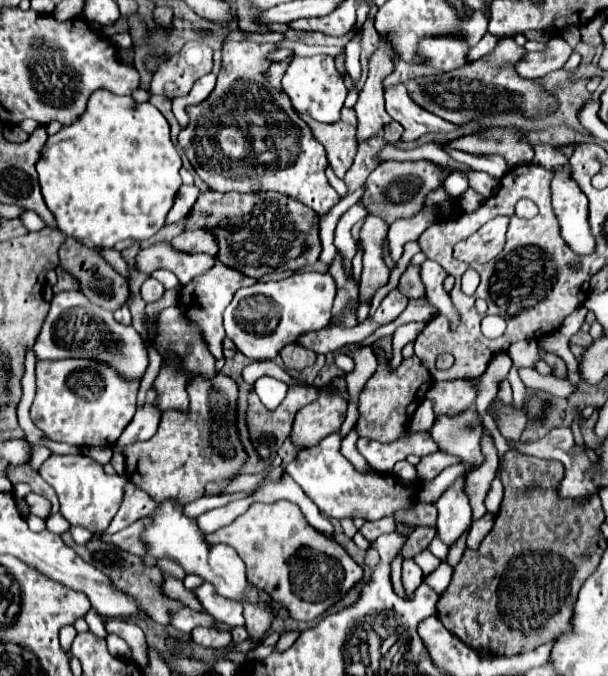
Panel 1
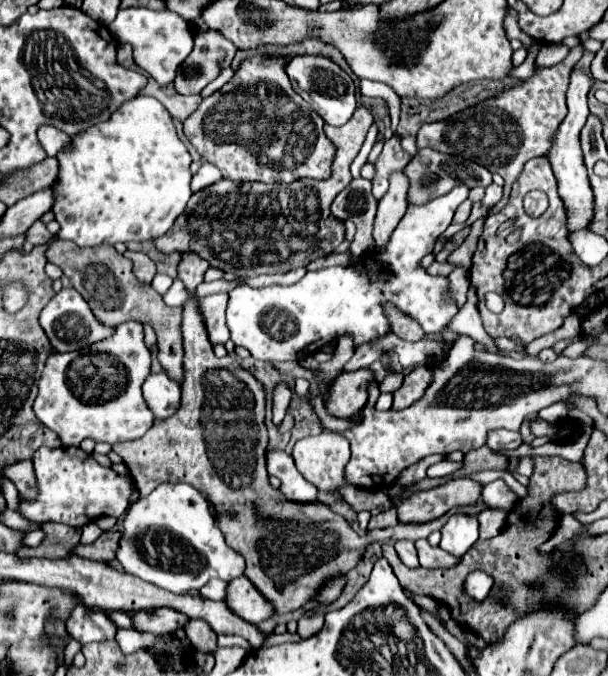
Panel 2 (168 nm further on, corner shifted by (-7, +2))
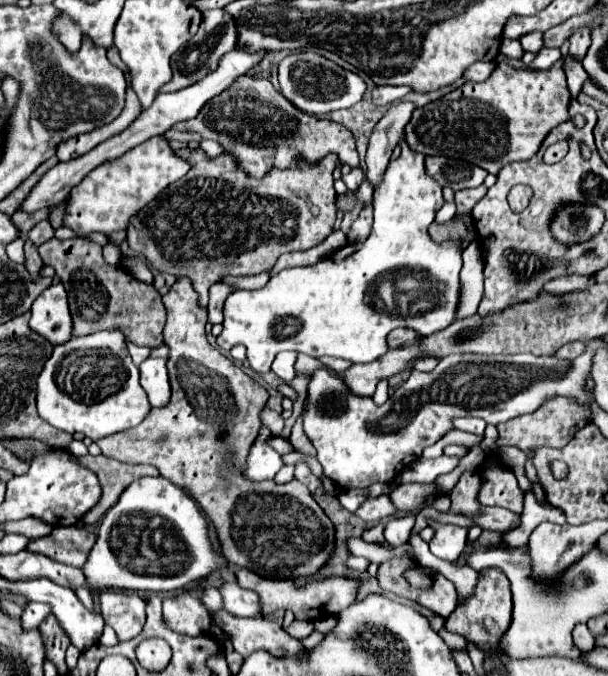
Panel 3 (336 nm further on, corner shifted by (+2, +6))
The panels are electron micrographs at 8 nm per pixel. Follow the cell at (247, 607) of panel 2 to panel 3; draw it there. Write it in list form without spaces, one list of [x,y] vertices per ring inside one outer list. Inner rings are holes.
[[[240,569],[236,571],[238,585],[244,589],[252,589],[260,595],[260,603],[264,607],[264,615],[268,615],[268,609],[290,609],[296,619],[302,621],[316,621],[326,615],[334,615],[344,607],[350,607],[356,601],[356,591],[362,585],[360,577],[350,577],[350,575],[330,575],[324,579],[310,581],[306,585],[296,585],[294,579],[268,579],[262,577],[254,571]]]

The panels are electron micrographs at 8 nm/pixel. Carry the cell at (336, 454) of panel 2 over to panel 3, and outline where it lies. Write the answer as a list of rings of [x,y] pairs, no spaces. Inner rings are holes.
[[[272,437],[272,439],[268,441],[268,445],[270,445],[274,451],[278,451],[280,455],[286,455],[286,453],[294,451],[294,447],[292,447],[286,439],[282,439],[282,437]]]

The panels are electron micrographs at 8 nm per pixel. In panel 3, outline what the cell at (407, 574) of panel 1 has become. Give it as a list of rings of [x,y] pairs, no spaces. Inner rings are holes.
[[[404,515],[404,517],[392,517],[386,521],[386,529],[384,529],[384,537],[390,545],[398,547],[404,545],[410,537],[410,531],[416,523],[416,515]]]

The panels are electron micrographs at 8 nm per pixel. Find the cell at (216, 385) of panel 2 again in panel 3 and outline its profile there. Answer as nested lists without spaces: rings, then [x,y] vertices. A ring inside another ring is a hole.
[[[178,279],[178,283],[168,291],[168,295],[162,297],[162,301],[168,311],[164,343],[170,347],[170,403],[160,409],[150,409],[140,425],[96,441],[98,447],[104,455],[120,459],[122,463],[154,465],[162,477],[170,479],[174,485],[190,493],[200,509],[214,523],[222,553],[230,563],[276,579],[318,573],[318,569],[328,561],[334,547],[334,525],[318,507],[306,485],[302,485],[298,479],[292,479],[286,485],[276,485],[274,481],[250,483],[242,475],[244,459],[260,431],[260,411],[268,401],[268,391],[252,377],[248,377],[232,359],[228,359],[208,343],[204,331],[204,325],[208,321],[206,309],[196,307],[196,293],[192,291],[192,283],[188,283],[188,279]]]

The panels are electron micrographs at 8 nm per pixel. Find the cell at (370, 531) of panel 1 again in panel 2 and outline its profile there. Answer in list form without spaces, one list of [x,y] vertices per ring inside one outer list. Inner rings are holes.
[[[389,509],[389,511],[383,511],[375,517],[371,517],[369,521],[369,529],[387,529],[387,527],[395,527],[399,521],[397,521],[397,515],[395,515],[395,509]]]

